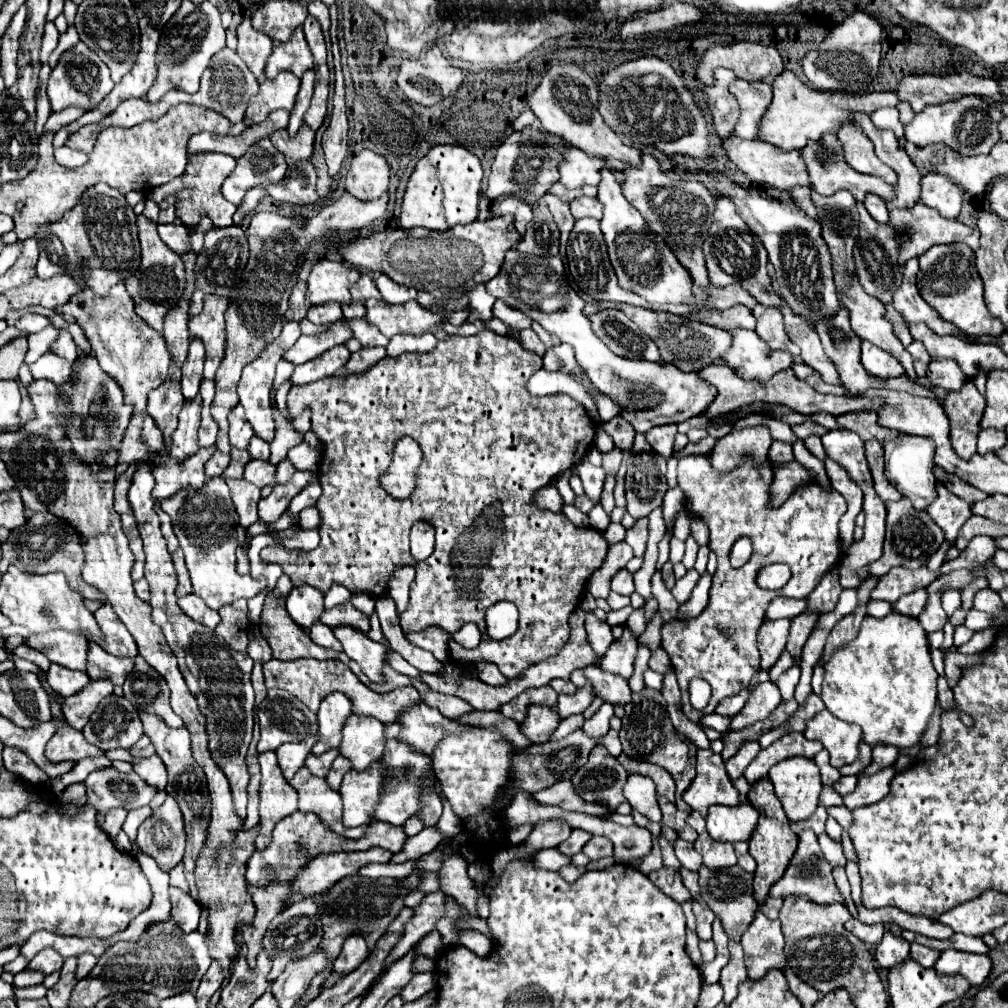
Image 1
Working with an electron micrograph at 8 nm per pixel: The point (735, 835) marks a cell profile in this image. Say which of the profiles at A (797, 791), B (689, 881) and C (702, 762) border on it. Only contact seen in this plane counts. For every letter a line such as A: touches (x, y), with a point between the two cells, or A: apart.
A: apart
B: apart
C: touches (720, 804)

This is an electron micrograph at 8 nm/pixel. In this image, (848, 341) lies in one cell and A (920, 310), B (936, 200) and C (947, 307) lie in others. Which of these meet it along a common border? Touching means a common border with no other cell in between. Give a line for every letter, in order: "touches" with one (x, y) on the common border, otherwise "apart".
A: apart
B: apart
C: apart

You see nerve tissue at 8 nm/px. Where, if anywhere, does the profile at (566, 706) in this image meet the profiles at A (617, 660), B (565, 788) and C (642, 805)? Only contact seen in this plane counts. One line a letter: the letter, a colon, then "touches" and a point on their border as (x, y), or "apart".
A: apart
B: apart
C: apart

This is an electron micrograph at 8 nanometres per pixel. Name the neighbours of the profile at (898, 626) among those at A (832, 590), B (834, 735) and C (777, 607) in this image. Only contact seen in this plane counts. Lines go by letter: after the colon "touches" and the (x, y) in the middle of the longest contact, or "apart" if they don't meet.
A: apart
B: touches (846, 721)
C: apart

